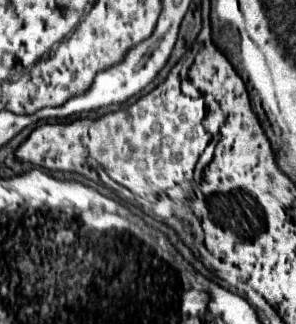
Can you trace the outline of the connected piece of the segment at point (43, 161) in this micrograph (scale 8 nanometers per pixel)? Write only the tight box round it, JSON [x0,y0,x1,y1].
[16,64,210,200]

